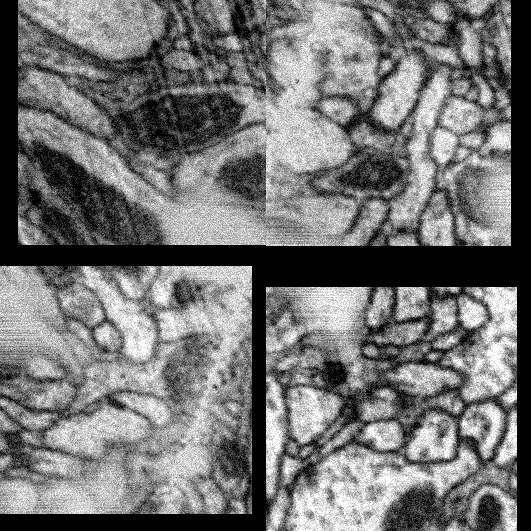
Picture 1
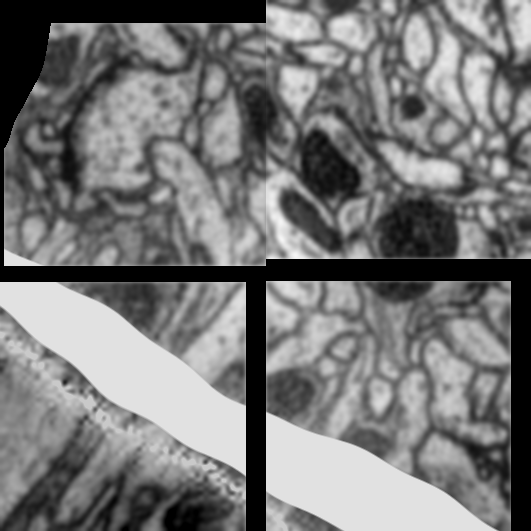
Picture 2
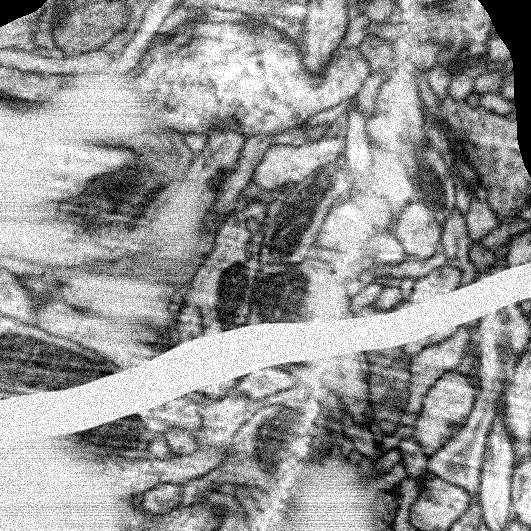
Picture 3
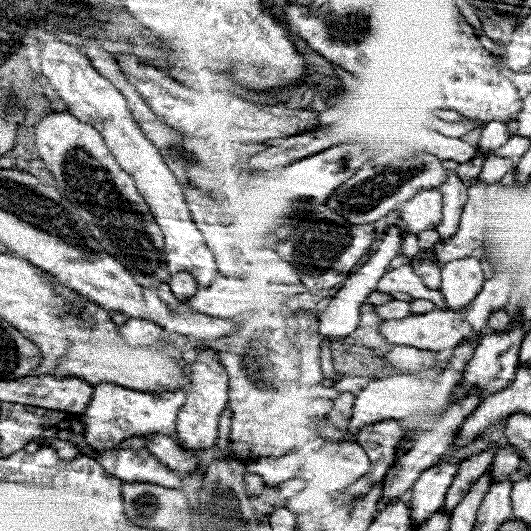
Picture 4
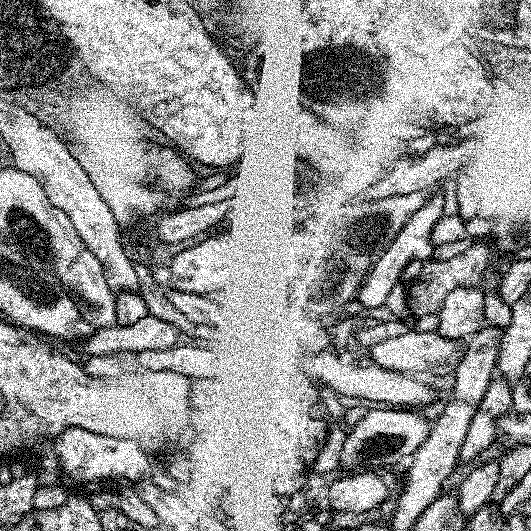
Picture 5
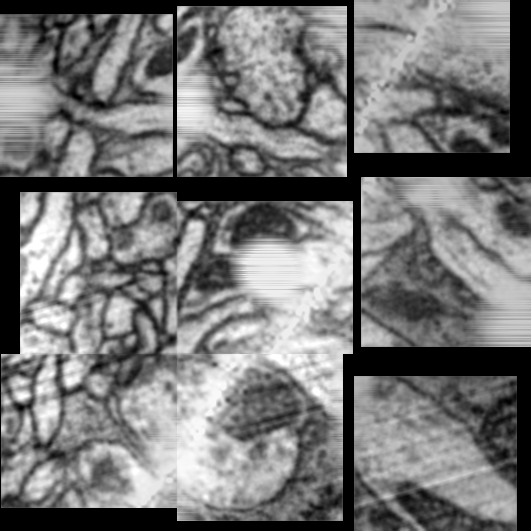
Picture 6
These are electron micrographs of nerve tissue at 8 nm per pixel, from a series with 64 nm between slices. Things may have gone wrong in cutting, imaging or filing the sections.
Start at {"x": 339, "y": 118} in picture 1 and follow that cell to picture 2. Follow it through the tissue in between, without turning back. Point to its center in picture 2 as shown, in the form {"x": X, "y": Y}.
{"x": 190, "y": 135}

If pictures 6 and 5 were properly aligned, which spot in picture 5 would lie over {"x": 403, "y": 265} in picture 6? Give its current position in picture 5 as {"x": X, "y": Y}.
{"x": 142, "y": 201}

